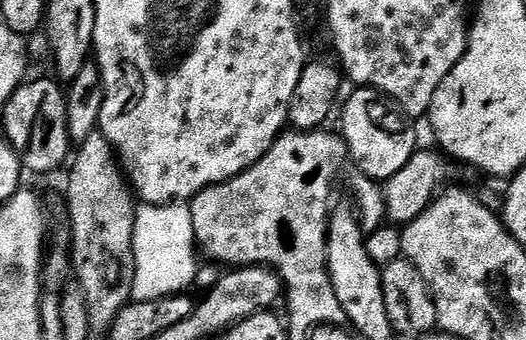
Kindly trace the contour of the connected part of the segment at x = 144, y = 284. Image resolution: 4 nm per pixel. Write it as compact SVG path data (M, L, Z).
M172 203L165 207L142 205L134 216L134 293L133 298L159 299L185 292L199 274L200 263L194 260L196 244L189 206Z

